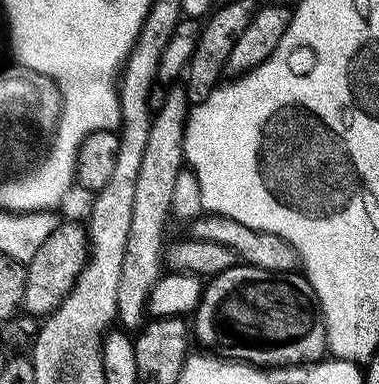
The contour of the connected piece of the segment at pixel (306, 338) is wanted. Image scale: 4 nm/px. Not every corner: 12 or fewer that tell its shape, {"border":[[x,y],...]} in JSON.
{"border":[[242,262],[206,281],[193,336],[235,362],[324,359],[302,274]]}

